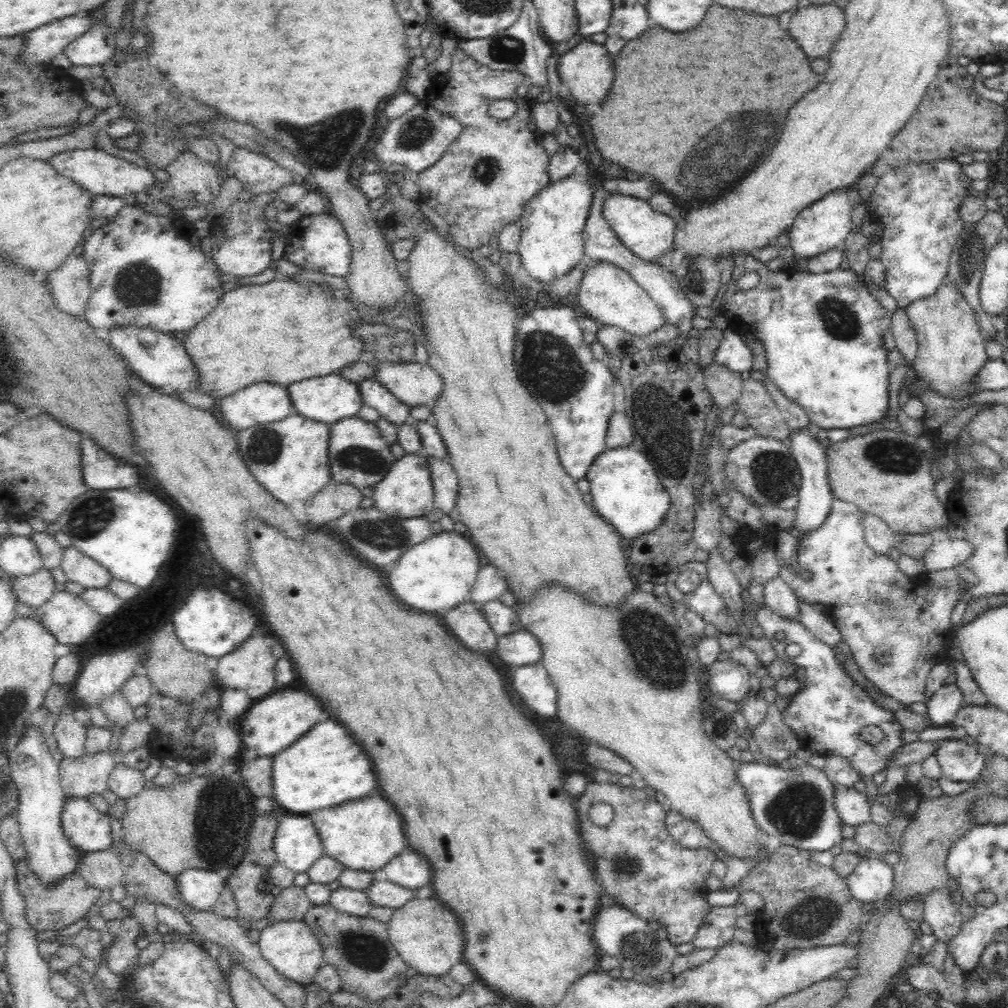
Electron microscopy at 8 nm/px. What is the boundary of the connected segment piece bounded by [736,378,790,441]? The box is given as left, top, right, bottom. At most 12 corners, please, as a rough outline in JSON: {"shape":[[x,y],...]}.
{"shape":[[743,380],[738,408],[760,436],[790,430],[762,381]]}

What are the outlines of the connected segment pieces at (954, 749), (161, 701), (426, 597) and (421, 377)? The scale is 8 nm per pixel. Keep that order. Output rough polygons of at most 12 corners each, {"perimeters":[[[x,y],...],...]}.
{"perimeters":[[[944,738],[933,754],[942,774],[973,782],[986,764],[976,745]],[[154,688],[145,705],[146,746],[159,760],[196,764],[215,754],[224,716],[209,708],[188,726],[191,703]],[[440,532],[389,571],[408,609],[442,615],[469,600],[474,544]],[[378,362],[372,378],[404,404],[430,407],[440,375],[428,363]]]}

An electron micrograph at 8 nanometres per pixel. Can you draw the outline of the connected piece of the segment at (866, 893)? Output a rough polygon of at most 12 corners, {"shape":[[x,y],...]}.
{"shape":[[860,859],[847,876],[851,895],[864,904],[886,898],[893,868]]}

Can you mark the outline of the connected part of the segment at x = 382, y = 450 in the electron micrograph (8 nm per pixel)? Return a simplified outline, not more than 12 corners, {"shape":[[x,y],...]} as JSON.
{"shape":[[354,415],[331,424],[332,482],[360,491],[394,462],[375,423]]}

